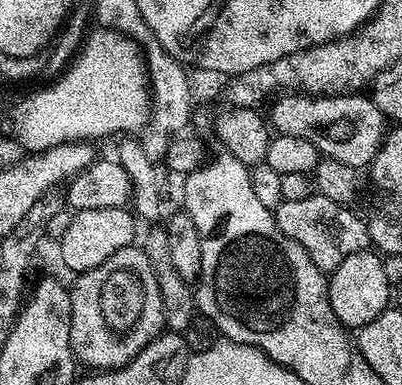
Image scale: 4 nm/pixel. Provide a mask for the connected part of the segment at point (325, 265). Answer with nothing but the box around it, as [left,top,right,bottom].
[273,193,371,273]

